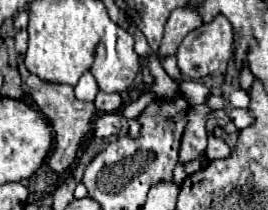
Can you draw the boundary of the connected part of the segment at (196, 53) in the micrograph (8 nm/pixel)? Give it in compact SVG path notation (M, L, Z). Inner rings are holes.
M225 16L189 32L177 50L177 66L187 78L209 76L215 64L215 76L225 74L233 54L233 28Z

